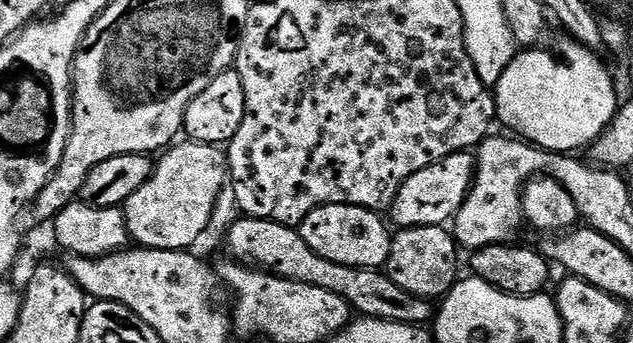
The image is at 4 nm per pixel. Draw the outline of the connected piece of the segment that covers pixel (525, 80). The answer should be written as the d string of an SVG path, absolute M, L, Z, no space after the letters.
M564 38L561 42L564 60L542 49L517 51L510 66L502 70L502 78L494 85L496 120L504 123L509 133L548 152L572 154L575 148L587 149L616 117L616 84L607 66L596 57L599 55L576 40Z

